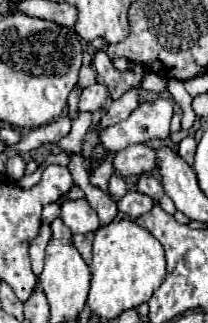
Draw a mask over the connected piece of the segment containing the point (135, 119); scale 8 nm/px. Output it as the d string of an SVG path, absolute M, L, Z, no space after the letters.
M156 98L152 102L144 100L138 104L138 108L122 122L106 128L100 132L100 140L102 144L116 152L116 150L124 150L126 146L134 144L134 142L150 142L150 140L166 140L170 134L170 120L172 120L172 108L174 104L168 98Z

